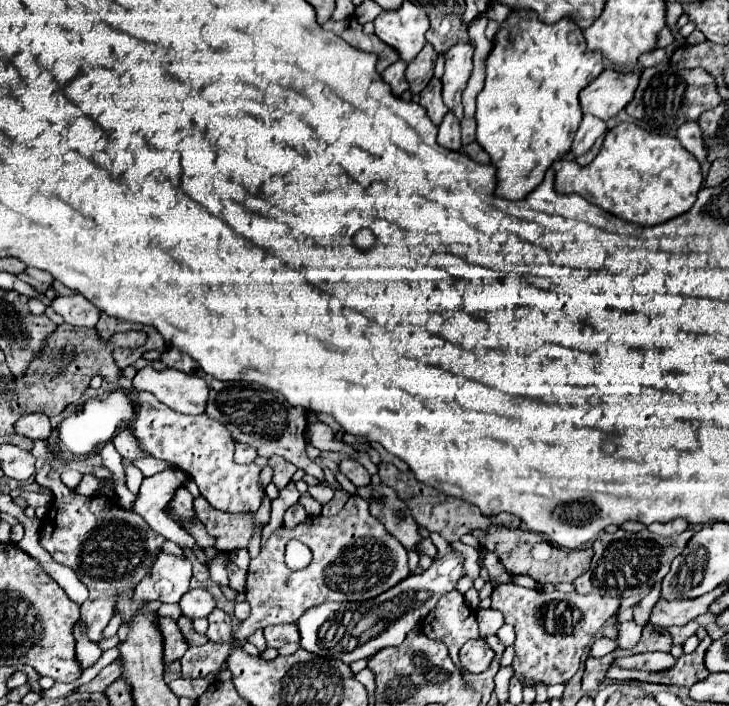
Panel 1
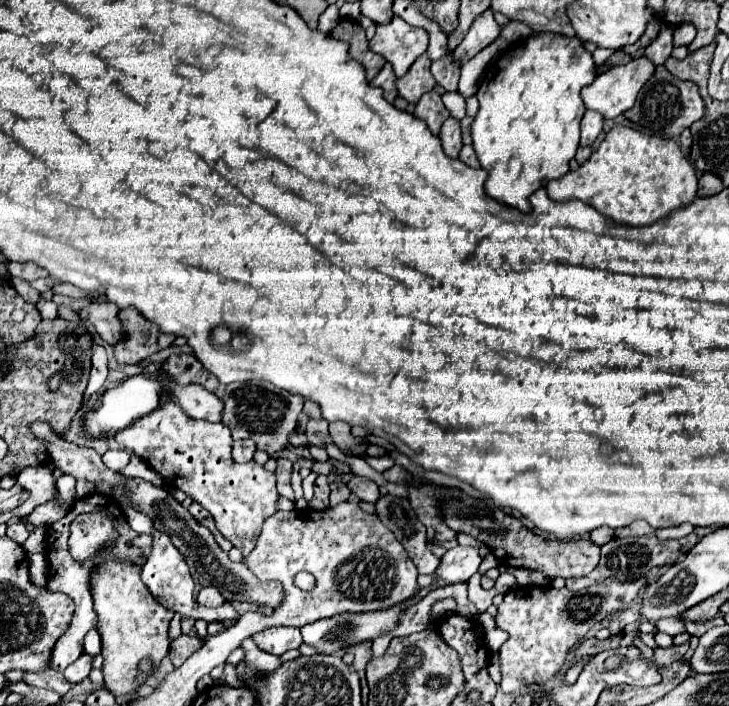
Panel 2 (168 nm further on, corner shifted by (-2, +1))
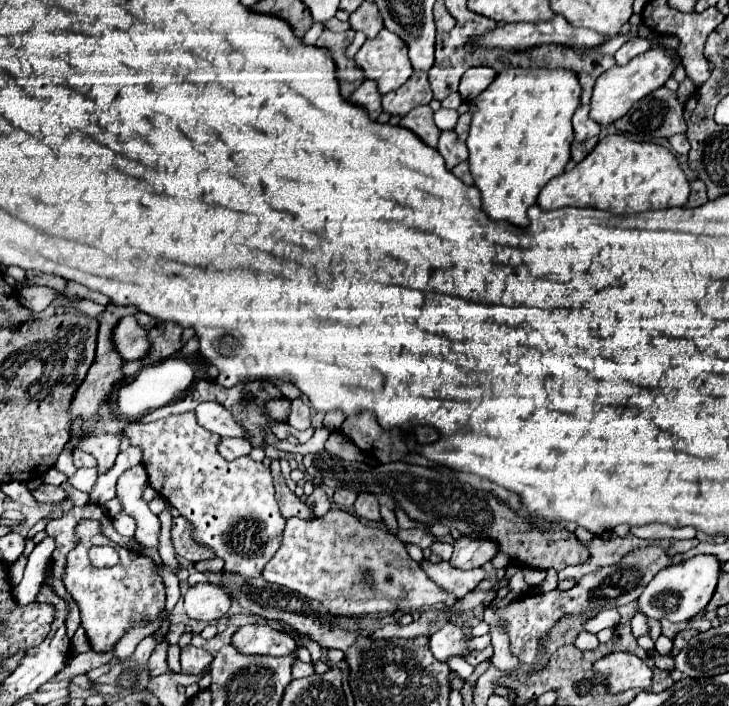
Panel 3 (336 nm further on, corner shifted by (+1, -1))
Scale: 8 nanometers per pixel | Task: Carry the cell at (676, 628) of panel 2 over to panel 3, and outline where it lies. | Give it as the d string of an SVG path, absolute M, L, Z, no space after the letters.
M636 613L632 617L632 635L634 637L640 637L640 635L646 635L648 633L648 627L646 627L646 617L642 613Z

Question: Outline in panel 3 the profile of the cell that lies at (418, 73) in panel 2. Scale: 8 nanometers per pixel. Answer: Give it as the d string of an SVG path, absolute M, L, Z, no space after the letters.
M412 73L410 79L398 89L382 97L382 109L388 115L404 117L410 109L418 105L426 105L432 101L432 91L428 85L426 73Z

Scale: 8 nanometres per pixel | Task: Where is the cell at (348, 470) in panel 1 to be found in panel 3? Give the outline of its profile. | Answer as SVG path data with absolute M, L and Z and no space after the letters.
M360 493L358 499L356 499L356 503L352 505L352 509L356 511L358 517L364 517L368 521L376 521L376 523L382 521L378 499L372 493Z

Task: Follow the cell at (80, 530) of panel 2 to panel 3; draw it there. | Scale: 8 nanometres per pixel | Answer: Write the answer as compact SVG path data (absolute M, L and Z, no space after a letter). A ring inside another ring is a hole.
M94 520L81 521L76 527L78 545L66 555L66 571L64 571L64 585L66 591L80 607L82 627L86 629L86 637L94 651L110 651L126 631L134 625L146 625L158 617L164 609L164 583L162 579L154 579L154 563L150 557L140 555L136 551L124 549L112 543L108 537L100 533L100 527ZM95 545L110 545L116 549L120 561L114 567L98 569L90 563L88 549Z

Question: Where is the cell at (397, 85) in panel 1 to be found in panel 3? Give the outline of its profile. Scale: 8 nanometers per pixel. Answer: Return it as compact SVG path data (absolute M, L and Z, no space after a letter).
M364 81L364 83L348 97L348 101L354 103L354 105L358 105L358 107L362 107L362 109L366 109L366 113L368 113L368 117L370 117L372 121L376 121L378 115L382 113L382 105L380 105L382 95L378 93L376 83L372 83L372 81Z

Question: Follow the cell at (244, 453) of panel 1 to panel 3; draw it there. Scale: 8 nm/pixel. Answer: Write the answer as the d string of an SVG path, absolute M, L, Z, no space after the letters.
M220 439L220 443L218 443L218 451L228 461L238 459L242 455L248 455L250 449L252 449L252 445L248 441L244 441L244 439Z

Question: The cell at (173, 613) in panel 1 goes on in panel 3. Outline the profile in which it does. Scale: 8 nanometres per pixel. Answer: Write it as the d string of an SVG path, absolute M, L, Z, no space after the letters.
M170 645L170 649L168 649L168 667L172 673L180 673L180 649L178 649L178 645Z

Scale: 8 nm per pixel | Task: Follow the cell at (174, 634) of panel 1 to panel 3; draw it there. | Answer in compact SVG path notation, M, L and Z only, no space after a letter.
M186 645L186 647L182 649L180 663L182 663L182 673L188 673L188 675L200 675L204 669L210 667L212 655L210 655L206 649L198 649L198 647Z

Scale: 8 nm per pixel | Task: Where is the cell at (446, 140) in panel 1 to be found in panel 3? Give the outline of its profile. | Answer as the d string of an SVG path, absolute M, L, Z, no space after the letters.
M442 131L440 143L438 143L438 151L440 151L440 155L446 161L446 169L452 169L458 163L468 159L468 149L466 149L466 145L462 141L458 141L454 131Z

